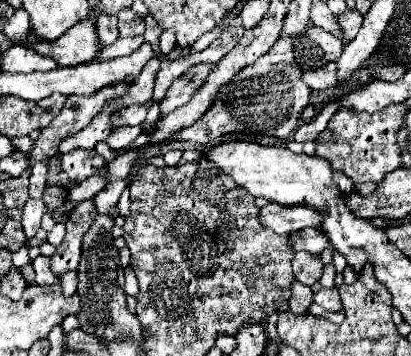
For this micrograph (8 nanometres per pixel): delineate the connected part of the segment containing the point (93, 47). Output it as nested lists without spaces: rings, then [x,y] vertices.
[[[85,19],[71,29],[67,29],[57,41],[39,39],[33,31],[27,37],[27,43],[41,55],[51,57],[59,67],[81,65],[97,57],[103,49],[97,35],[97,25],[91,19]]]

